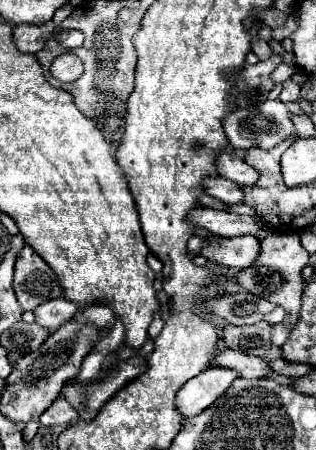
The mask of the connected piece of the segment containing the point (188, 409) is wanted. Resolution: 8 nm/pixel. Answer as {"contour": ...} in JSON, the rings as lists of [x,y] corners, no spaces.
{"contour":[[[207,367],[197,377],[189,379],[179,391],[177,391],[177,409],[183,413],[183,417],[193,417],[207,409],[225,389],[237,379],[235,369],[225,367]]]}

